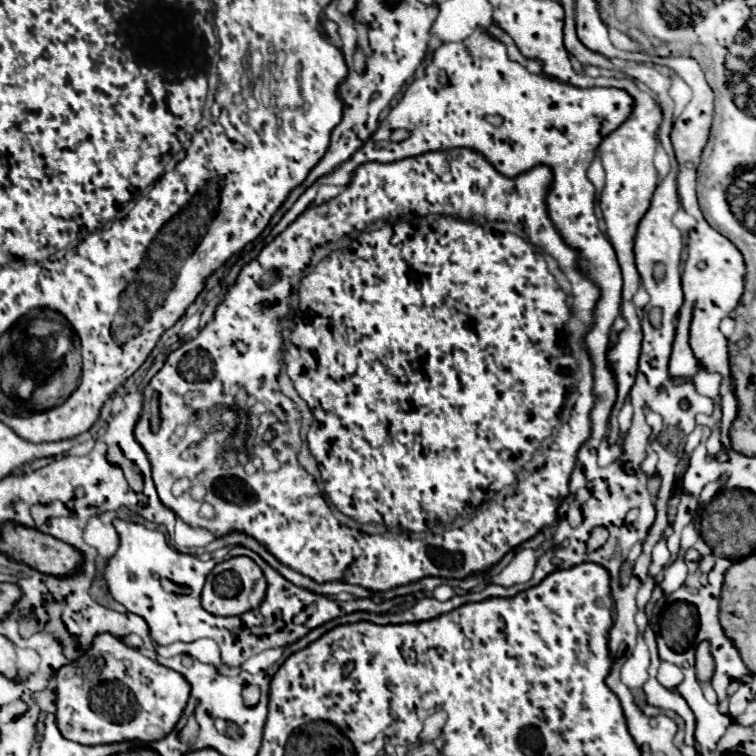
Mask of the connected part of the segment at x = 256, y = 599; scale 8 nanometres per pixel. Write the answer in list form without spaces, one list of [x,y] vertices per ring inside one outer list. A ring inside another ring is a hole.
[[[238,556],[216,564],[216,568],[208,574],[202,590],[202,606],[216,616],[240,616],[248,610],[256,610],[262,604],[264,596],[266,596],[266,578],[262,570],[250,558]]]

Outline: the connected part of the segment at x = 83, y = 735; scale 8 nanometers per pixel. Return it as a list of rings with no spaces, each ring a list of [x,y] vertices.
[[[112,634],[96,636],[84,656],[58,670],[56,682],[58,728],[64,738],[84,746],[162,740],[178,724],[190,696],[182,674],[128,648]]]

